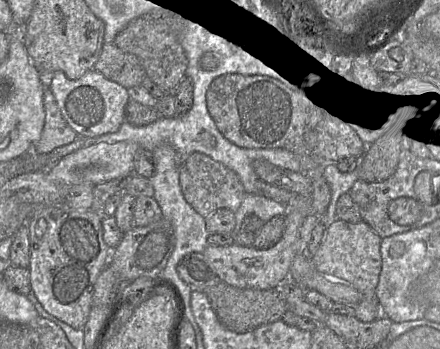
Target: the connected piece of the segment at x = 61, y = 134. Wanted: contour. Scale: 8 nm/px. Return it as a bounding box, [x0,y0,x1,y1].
[32,86,78,154]

